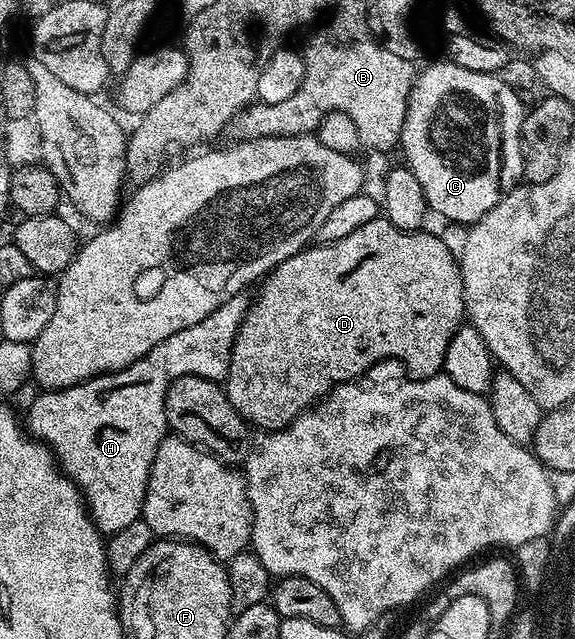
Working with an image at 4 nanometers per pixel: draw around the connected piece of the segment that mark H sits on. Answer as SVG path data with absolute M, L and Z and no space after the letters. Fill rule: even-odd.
M246 291L238 292L233 298L229 298L229 302L221 302L221 306L217 306L217 310L213 310L213 314L201 318L201 322L197 322L185 330L177 330L177 334L173 334L169 338L165 338L165 342L153 346L153 350L149 350L149 354L145 354L140 360L130 364L128 368L122 368L120 372L106 372L103 376L94 376L91 380L74 384L68 388L40 391L38 393L40 396L28 406L27 420L25 416L26 431L35 439L40 440L41 443L46 444L54 452L63 475L68 476L79 487L79 491L82 492L83 498L87 502L87 510L91 513L91 519L95 521L95 525L98 526L100 532L104 534L120 532L125 530L125 526L133 526L133 522L137 522L142 517L153 458L157 454L157 446L161 446L164 436L168 435L169 432L167 419L165 418L165 394L169 390L171 383L182 376L196 376L197 378L205 378L216 382L226 381L233 342L237 338L237 330L247 313L247 307L250 306L252 301L252 297L247 295Z

